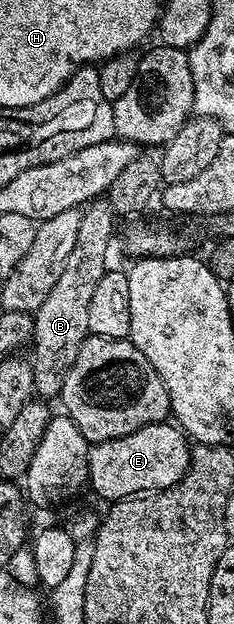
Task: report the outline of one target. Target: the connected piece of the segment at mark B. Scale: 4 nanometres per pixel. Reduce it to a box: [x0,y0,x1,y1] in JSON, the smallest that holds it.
[34,200,117,399]

